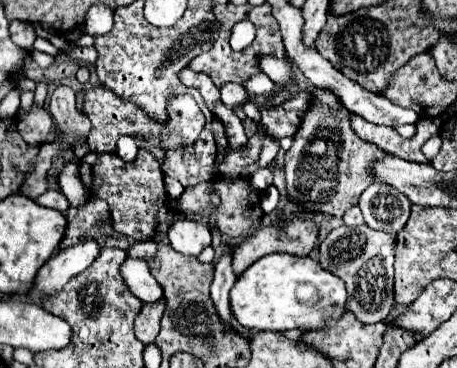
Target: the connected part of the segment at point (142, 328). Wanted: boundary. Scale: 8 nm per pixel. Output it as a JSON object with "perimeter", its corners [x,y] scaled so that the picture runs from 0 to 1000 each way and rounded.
{"perimeter":[[[363,810],[328,826],[328,832],[315,832],[311,837],[311,853],[302,853],[298,864],[298,880],[293,880],[293,897],[298,897],[298,913],[315,929],[315,935],[328,935],[337,929],[337,918],[346,913],[346,897],[350,897],[350,864],[359,853],[359,837],[363,837]]]}

